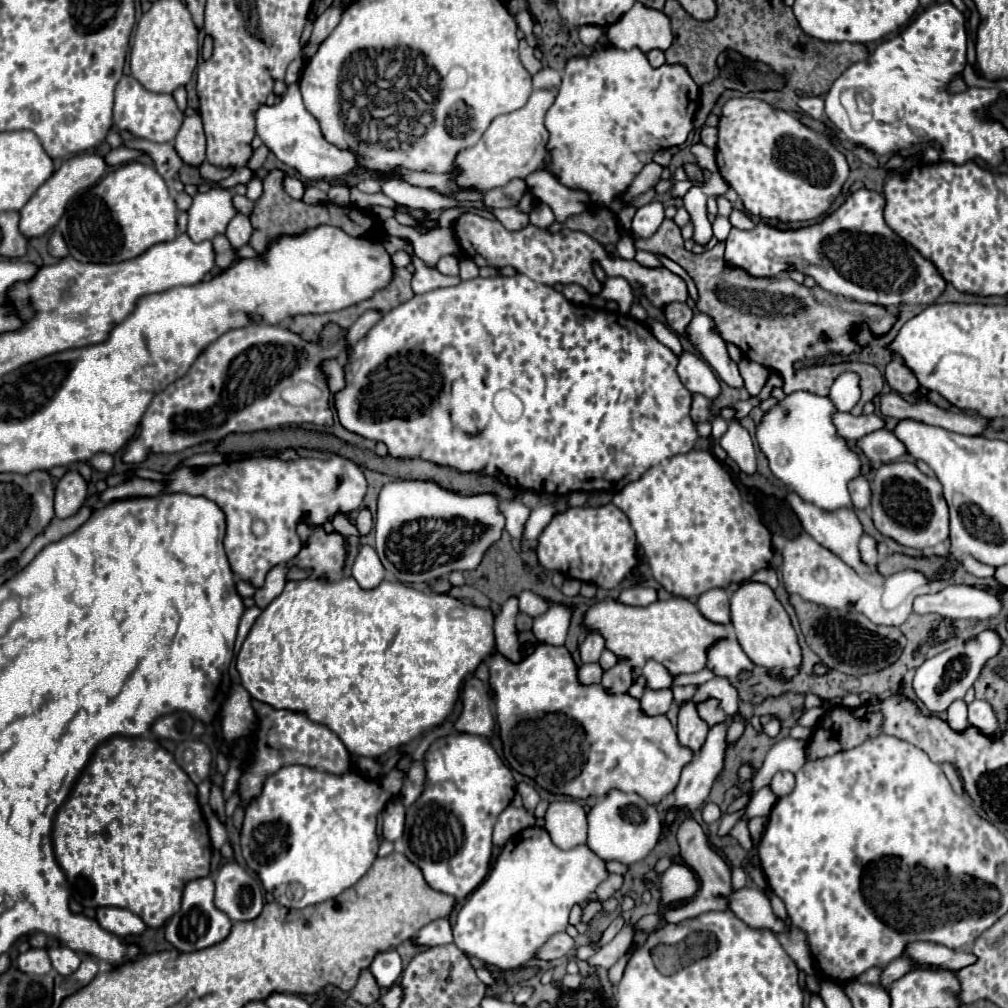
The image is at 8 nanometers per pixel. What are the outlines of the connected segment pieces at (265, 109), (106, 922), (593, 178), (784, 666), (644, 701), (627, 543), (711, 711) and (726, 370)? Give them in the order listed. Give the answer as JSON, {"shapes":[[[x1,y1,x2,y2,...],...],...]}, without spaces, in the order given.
{"shapes":[[[290,84,286,94,274,106,266,106,266,104,260,106,260,110,256,112,256,134,262,138,262,142,280,162,284,162,290,168,296,168,296,172,308,182,338,180,338,178,370,172,366,166,358,162,356,152,340,150,338,146,326,142,318,120,302,104,298,84]],[[98,908,96,920,106,932,114,936,140,936,146,930,142,918,126,908]],[[606,46,604,50,594,52,588,58,570,60,562,74,558,98,546,112,546,128,550,132,548,172,554,174,564,186,586,192,594,204,608,206,630,186,630,182,644,168,644,164,652,162,654,152,670,146,682,146,686,142,688,134,694,128,690,92,696,92,698,108,698,86,690,78,688,70,678,64,652,68,638,48,626,52,614,46]],[[760,582,742,584,730,598,730,610,732,610,732,628,748,658,756,666,764,666,768,676,792,680,802,668,802,650,796,632,790,624,790,618,782,608,782,604,776,600,772,588]],[[646,690,644,696,640,698,640,708,648,716,658,716,666,714,666,710,672,704,672,690]],[[614,504,600,508,570,508,564,514,556,514,538,538,536,554,546,570,556,570,582,582,594,582,602,588,616,588,624,580,636,578,630,572,638,564,634,556,636,536,626,514]],[[706,698,702,702,696,704,698,716,708,724,708,728,712,728,714,724,722,724,728,720,726,712,720,708,720,702,716,698]],[[694,312,686,326,686,340,700,352,700,356,716,370,718,378,732,388,744,386,736,362,728,356,726,342,720,338,716,324,704,312]]]}

